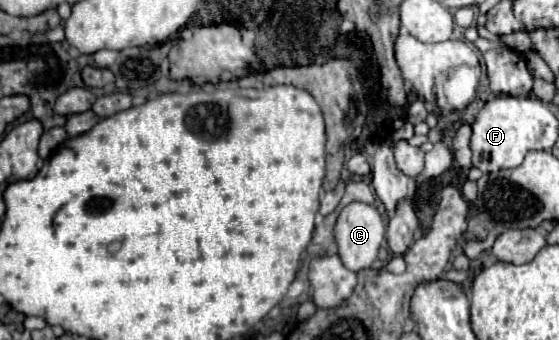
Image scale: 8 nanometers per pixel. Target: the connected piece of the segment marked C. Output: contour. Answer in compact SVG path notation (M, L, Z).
M350 202L348 206L344 206L344 210L340 212L336 226L334 226L338 256L342 258L344 266L354 272L370 268L374 264L374 260L378 258L378 248L384 240L384 232L386 232L386 228L384 228L382 216L376 210L376 206L364 204L364 202Z

